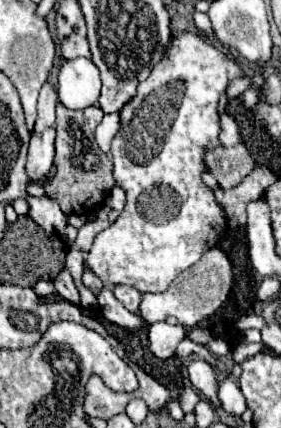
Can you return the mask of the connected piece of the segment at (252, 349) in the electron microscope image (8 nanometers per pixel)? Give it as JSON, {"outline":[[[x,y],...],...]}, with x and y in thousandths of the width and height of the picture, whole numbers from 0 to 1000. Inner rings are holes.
{"outline":[[[851,804],[851,808],[829,818],[829,841],[836,841],[843,850],[858,850],[865,841],[907,832],[929,813],[936,813],[936,804]]]}

